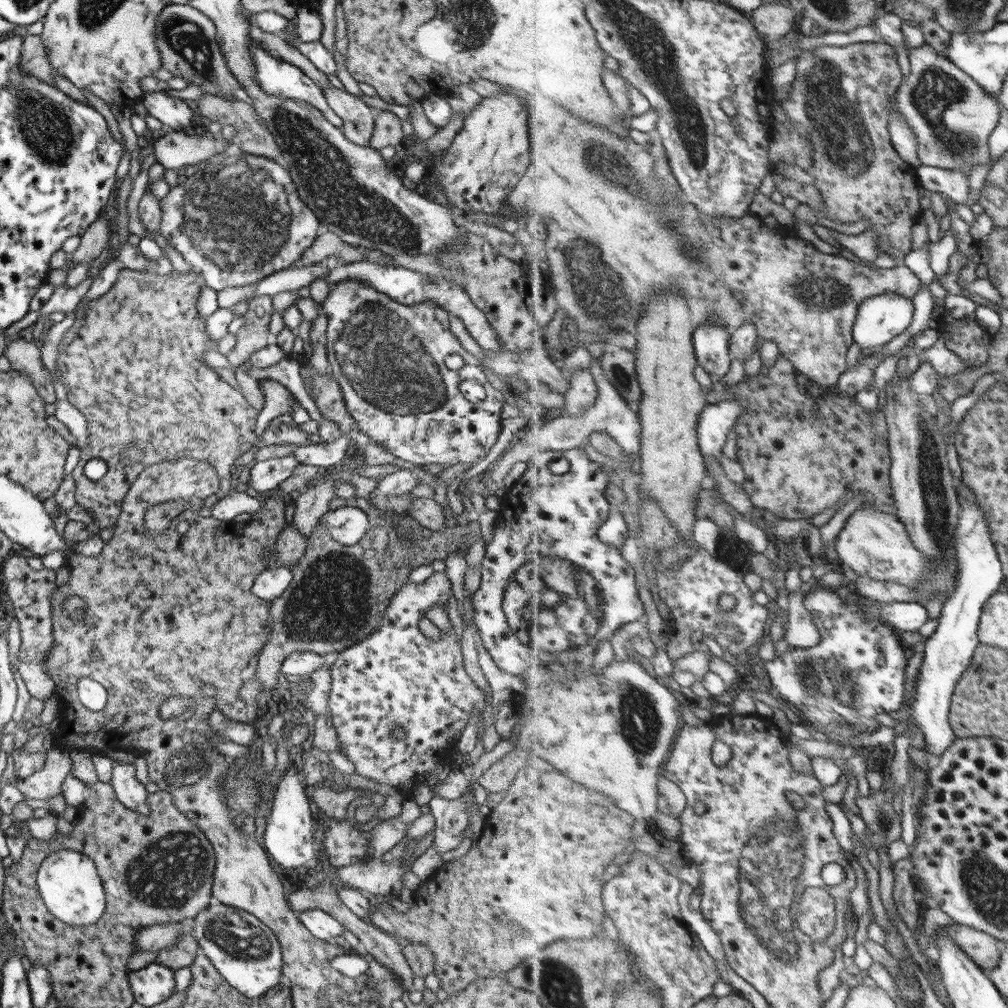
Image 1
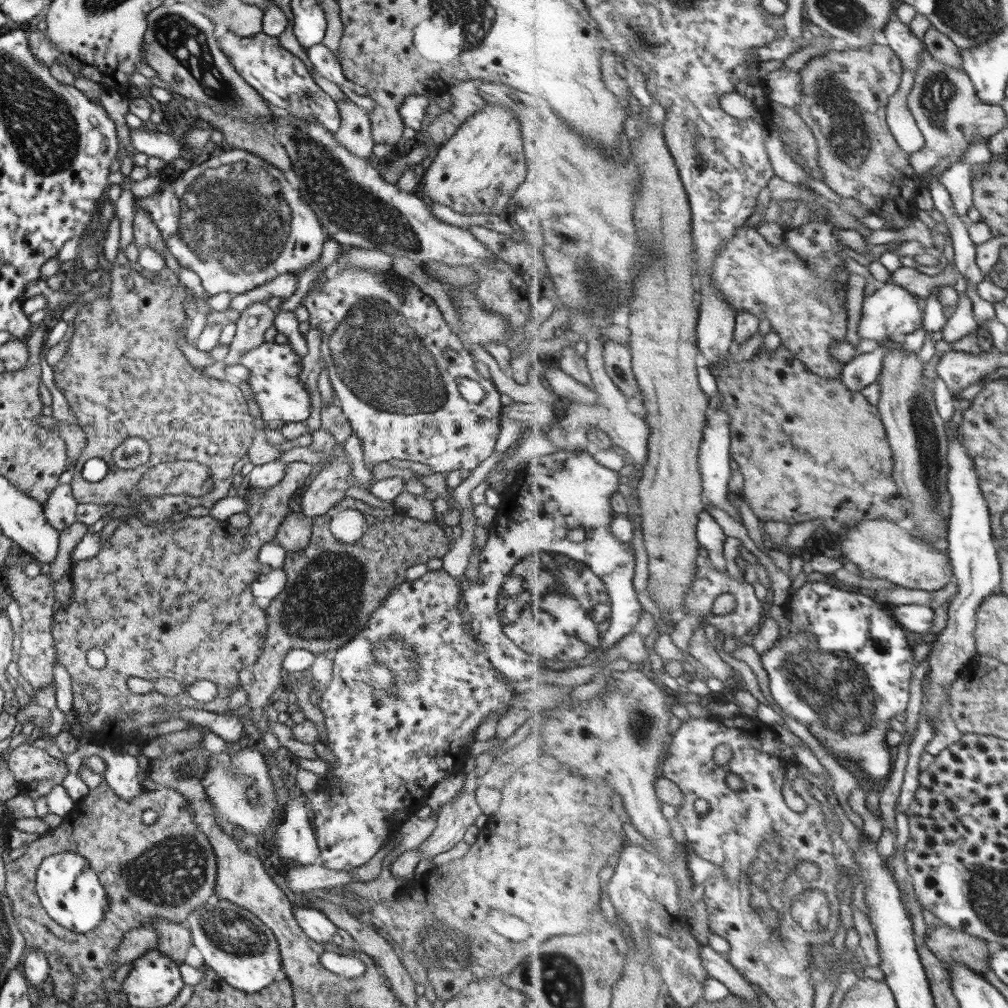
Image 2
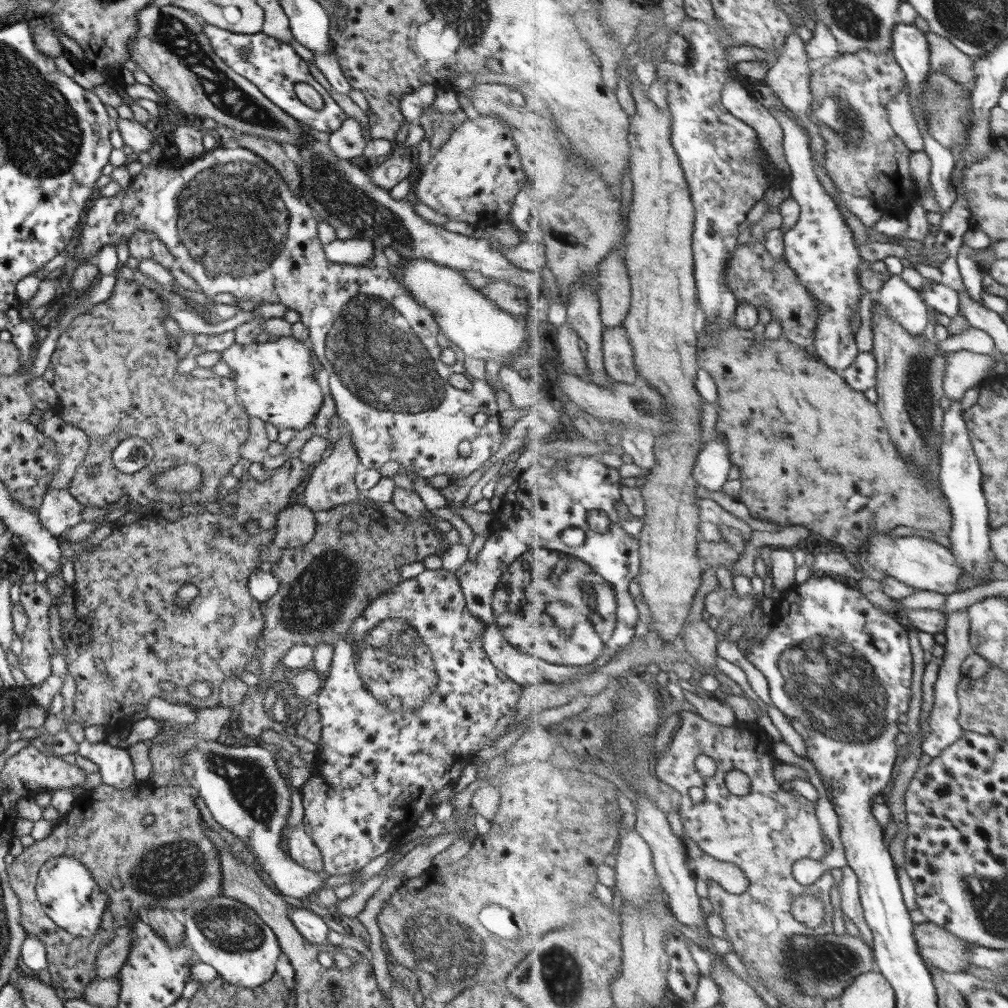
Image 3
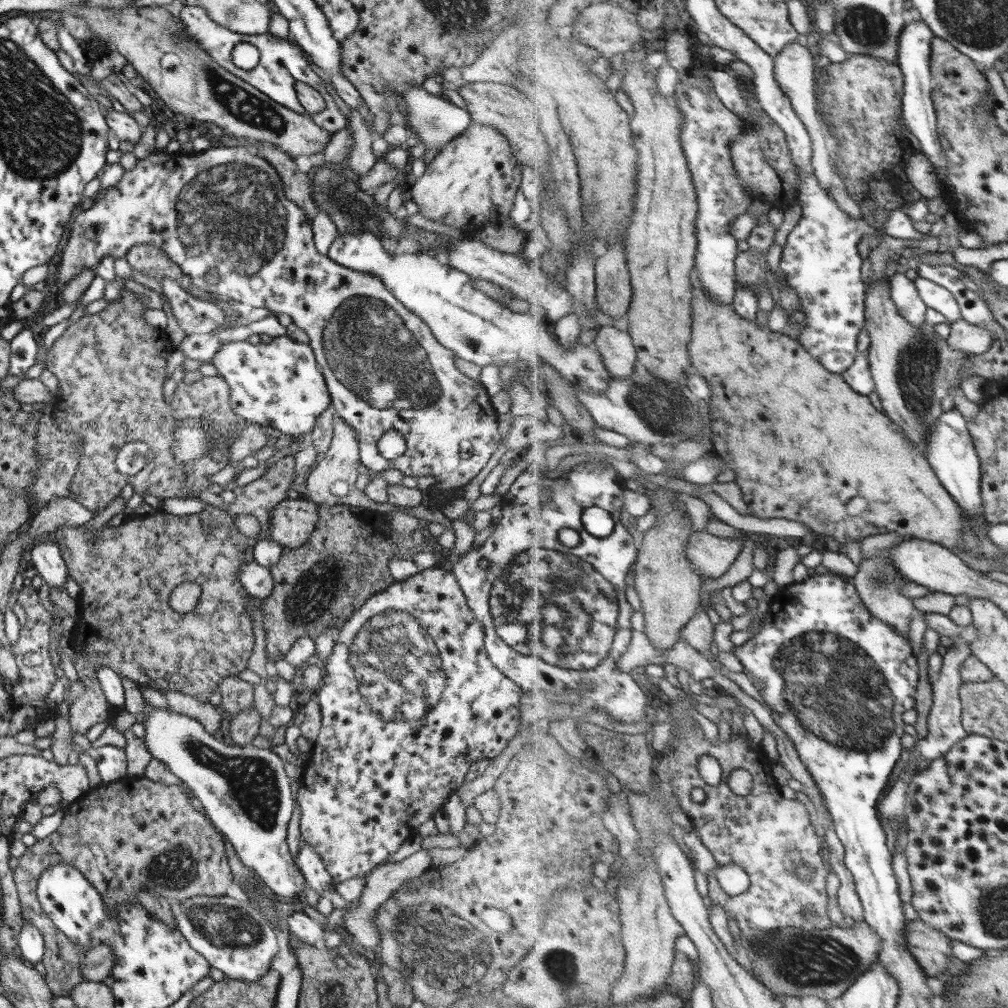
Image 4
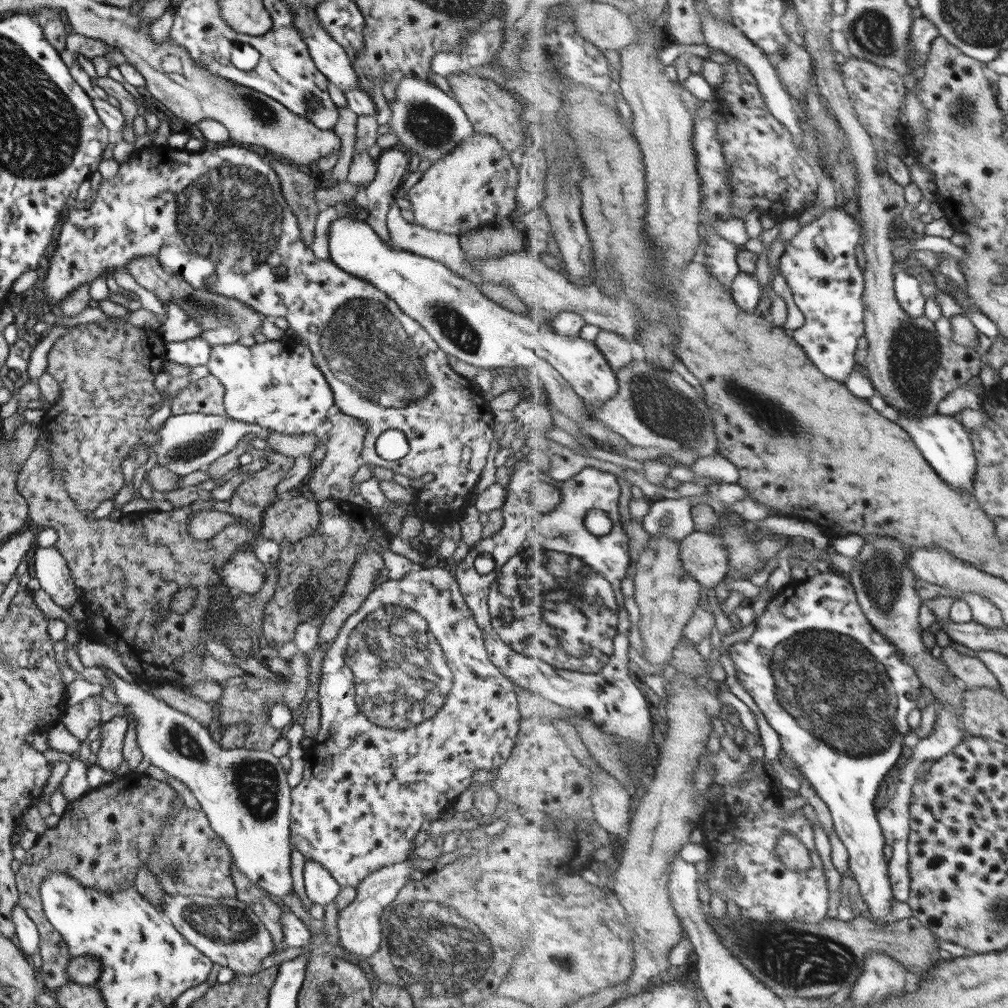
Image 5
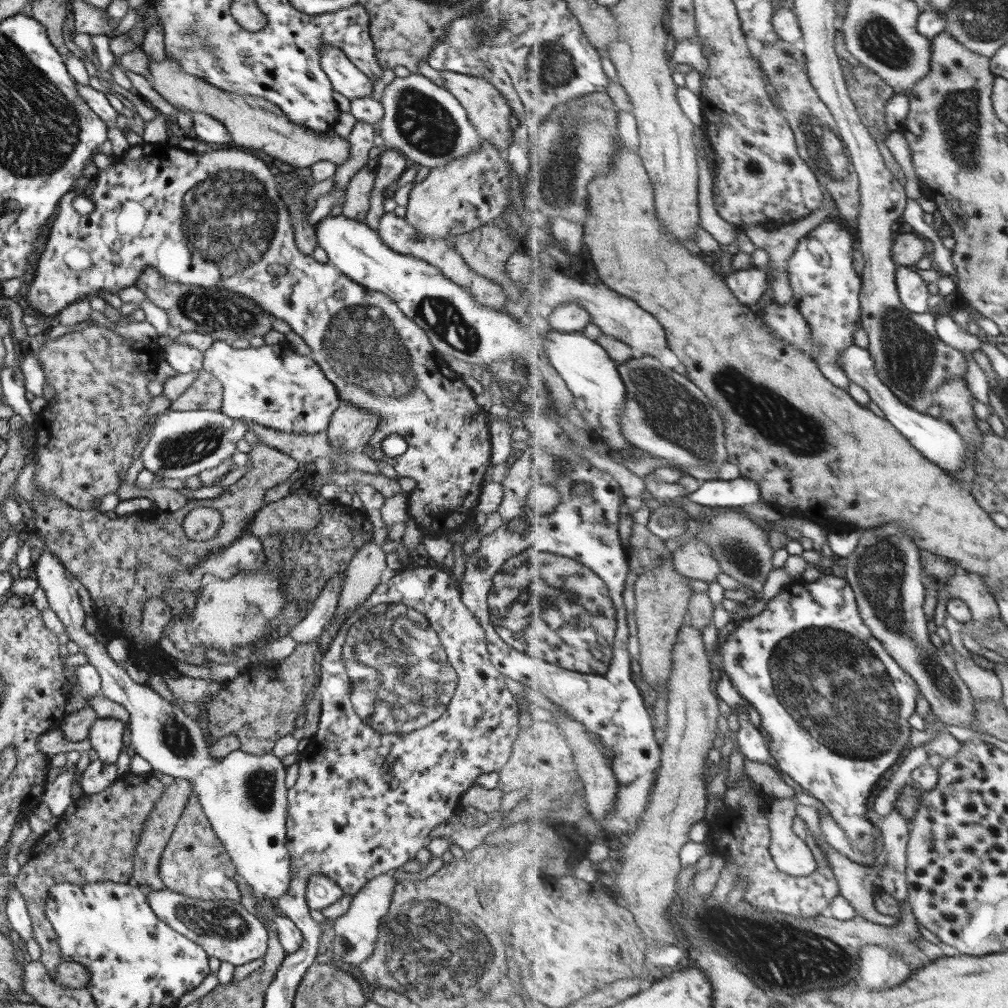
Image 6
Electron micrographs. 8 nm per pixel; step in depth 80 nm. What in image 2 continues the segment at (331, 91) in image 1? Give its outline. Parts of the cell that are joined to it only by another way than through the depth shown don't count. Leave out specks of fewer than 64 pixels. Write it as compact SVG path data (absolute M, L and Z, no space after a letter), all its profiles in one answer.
M335 100L340 114L340 125L334 139L353 156L368 158L374 142L370 135L367 111L349 100Z

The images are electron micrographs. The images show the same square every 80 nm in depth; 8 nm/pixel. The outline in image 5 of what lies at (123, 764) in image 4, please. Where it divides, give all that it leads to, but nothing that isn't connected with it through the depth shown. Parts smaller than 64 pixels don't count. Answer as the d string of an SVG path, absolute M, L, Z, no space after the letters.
M114 716L110 720L100 723L99 732L100 744L92 762L101 767L101 770L113 774L119 769L124 760L122 757L122 742L125 731L129 726L130 716Z

